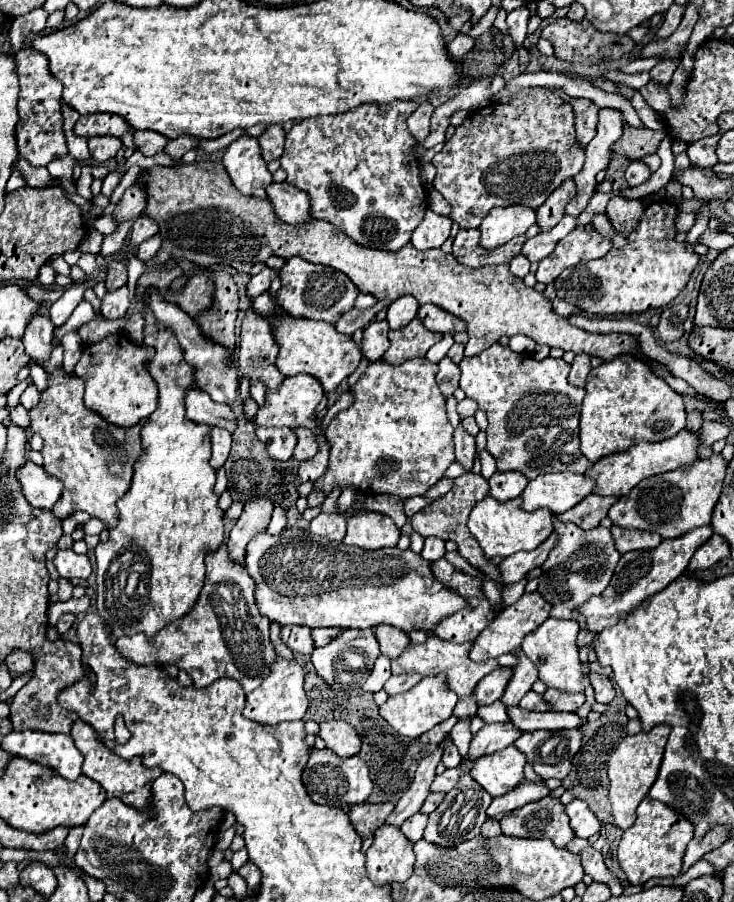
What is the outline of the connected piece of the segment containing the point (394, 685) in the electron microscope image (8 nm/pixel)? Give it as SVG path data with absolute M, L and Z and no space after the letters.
M419 674L391 676L391 678L385 682L383 690L385 690L387 694L401 694L401 692L405 692L405 690L411 690L419 680L421 680L421 676L419 676Z

